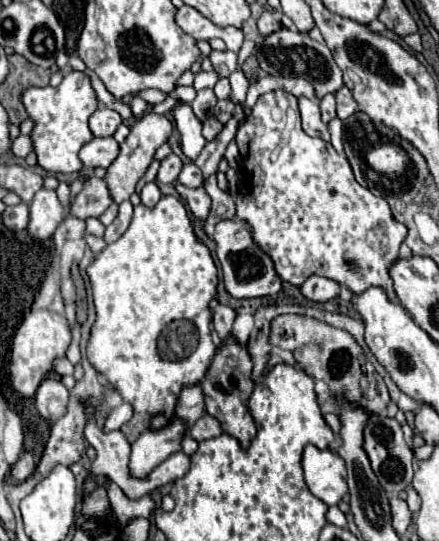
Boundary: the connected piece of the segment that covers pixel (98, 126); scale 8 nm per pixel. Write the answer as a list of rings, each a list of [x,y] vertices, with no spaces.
[[[99,108],[89,118],[89,128],[93,136],[113,136],[119,124],[121,124],[121,116],[109,108]]]

